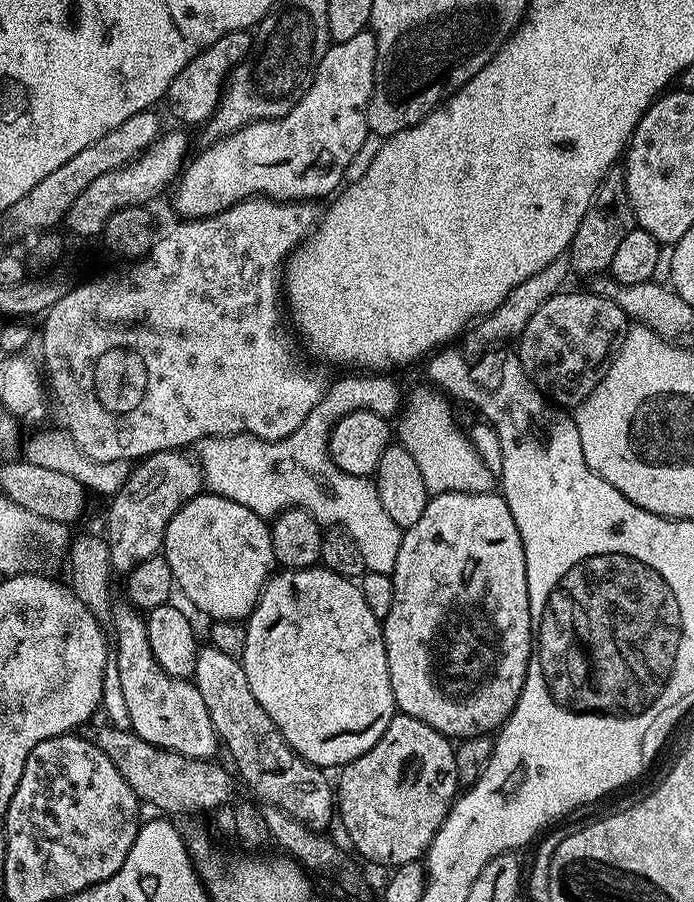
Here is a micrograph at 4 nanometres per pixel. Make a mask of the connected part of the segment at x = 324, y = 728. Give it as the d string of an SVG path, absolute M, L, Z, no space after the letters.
M323 566L311 568L289 568L277 571L268 577L268 582L260 592L260 600L252 608L252 613L246 618L245 650L242 655L246 682L250 682L250 690L254 690L254 698L258 698L258 706L270 714L274 726L286 738L286 742L306 762L310 762L316 768L336 770L349 764L354 758L366 754L378 738L390 726L392 717L397 715L396 699L390 686L390 670L386 658L386 646L384 645L384 630L382 621L373 614L370 606L366 606L366 598L362 598L362 590L355 579L339 576L337 572Z

